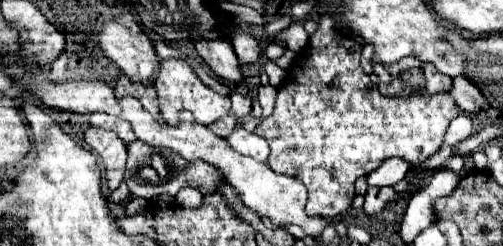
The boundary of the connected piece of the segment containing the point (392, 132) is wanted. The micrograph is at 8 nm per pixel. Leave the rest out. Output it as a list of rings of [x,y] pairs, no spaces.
[[[324,16],[320,20],[320,28],[310,36],[308,48],[298,54],[298,58],[288,68],[286,78],[278,88],[272,116],[262,118],[254,130],[270,144],[270,168],[274,172],[298,178],[306,186],[306,210],[312,216],[334,218],[338,214],[344,214],[356,194],[356,178],[370,174],[386,158],[402,158],[412,166],[424,164],[438,152],[450,122],[458,116],[456,104],[450,94],[414,98],[382,96],[360,64],[360,50],[362,46],[354,38],[348,38],[340,32],[340,28],[334,28],[332,16]]]

